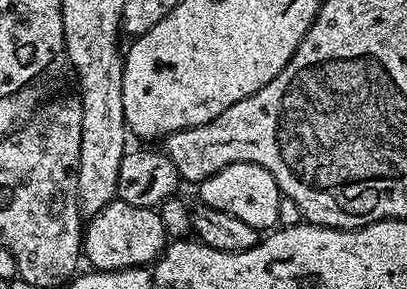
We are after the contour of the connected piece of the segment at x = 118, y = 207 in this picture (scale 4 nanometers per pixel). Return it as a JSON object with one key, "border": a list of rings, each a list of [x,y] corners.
{"border":[[[119,200],[106,204],[102,212],[87,219],[82,230],[82,254],[92,270],[129,270],[132,266],[147,266],[163,254],[165,245],[166,235],[162,228],[162,220],[155,209],[138,208],[134,204],[126,204]]]}

